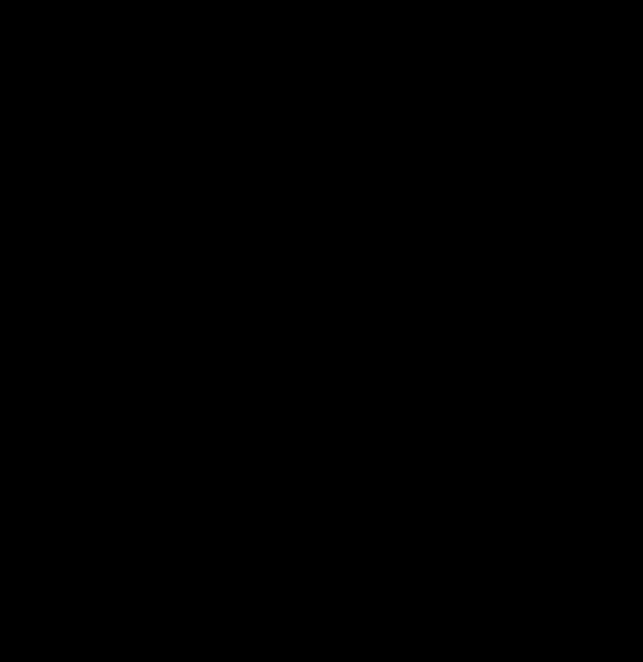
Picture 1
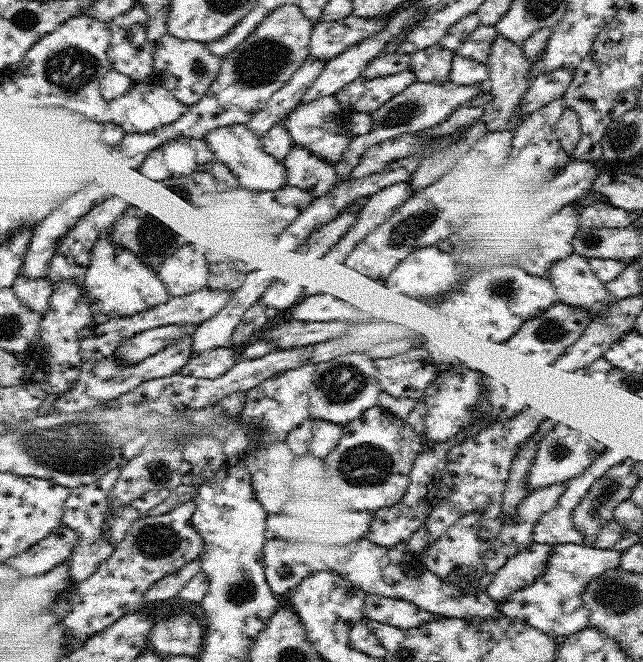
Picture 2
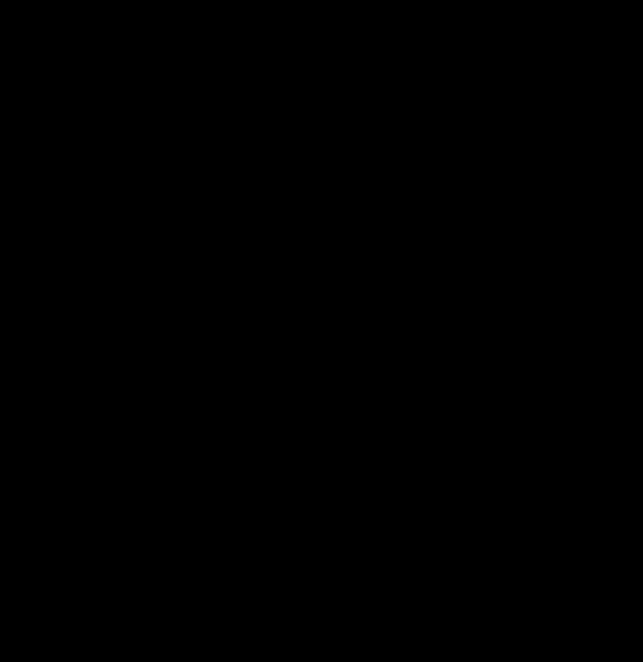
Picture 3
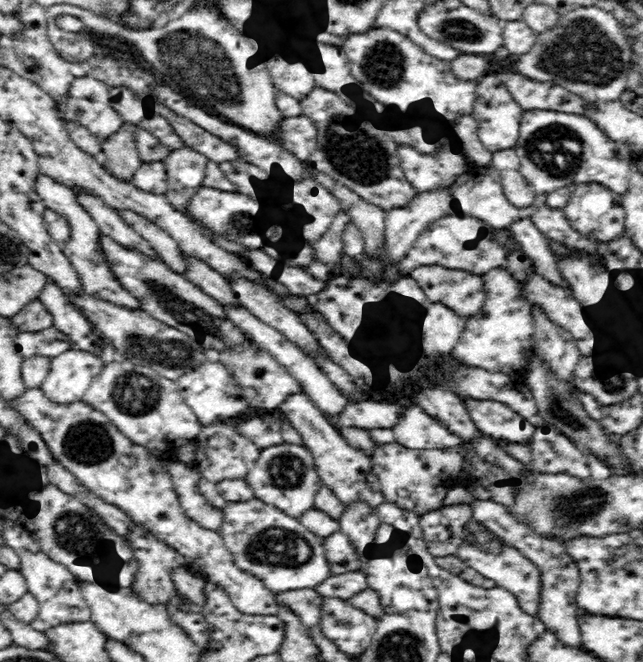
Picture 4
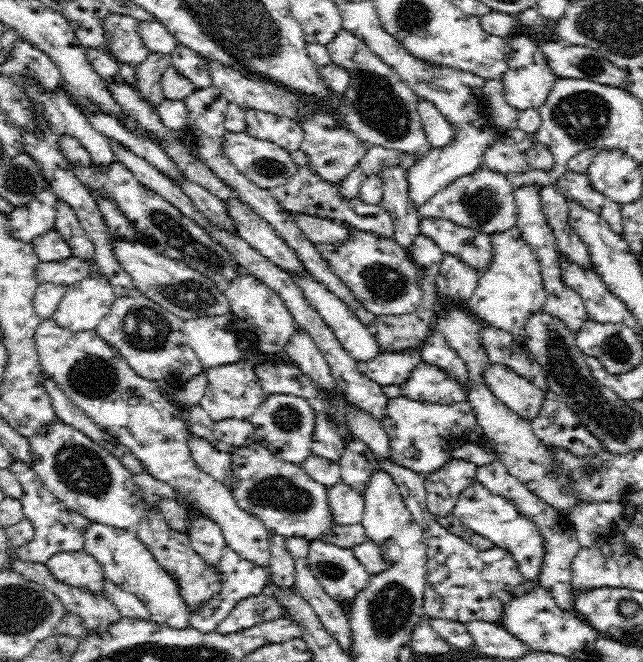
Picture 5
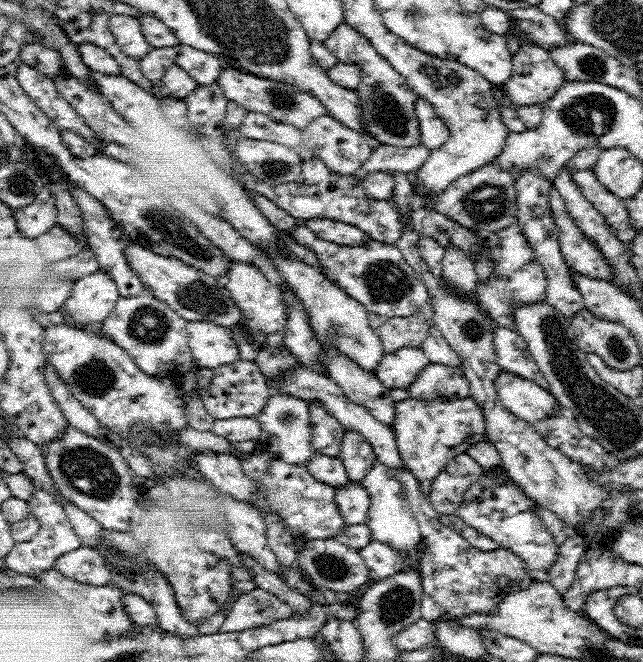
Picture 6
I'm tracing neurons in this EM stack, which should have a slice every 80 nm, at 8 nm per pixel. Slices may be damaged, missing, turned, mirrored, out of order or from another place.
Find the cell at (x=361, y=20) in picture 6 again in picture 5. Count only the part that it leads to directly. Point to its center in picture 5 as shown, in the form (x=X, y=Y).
(x=459, y=95)

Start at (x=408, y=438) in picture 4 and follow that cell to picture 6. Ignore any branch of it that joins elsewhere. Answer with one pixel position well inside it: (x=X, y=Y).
(x=438, y=383)

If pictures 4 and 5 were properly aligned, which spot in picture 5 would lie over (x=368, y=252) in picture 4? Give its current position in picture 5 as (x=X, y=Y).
(x=384, y=205)

